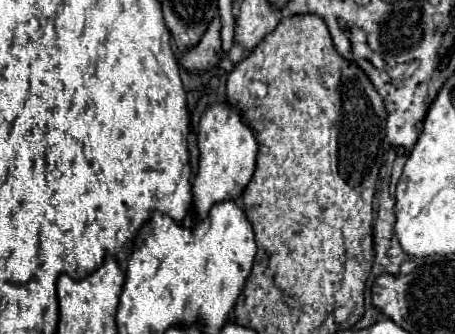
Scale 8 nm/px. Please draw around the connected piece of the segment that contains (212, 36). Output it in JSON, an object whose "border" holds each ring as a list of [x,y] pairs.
{"border":[[[215,17],[209,23],[201,41],[185,51],[185,55],[181,57],[181,65],[189,71],[201,73],[205,69],[213,69],[219,63],[219,55],[221,55],[221,19]]]}

